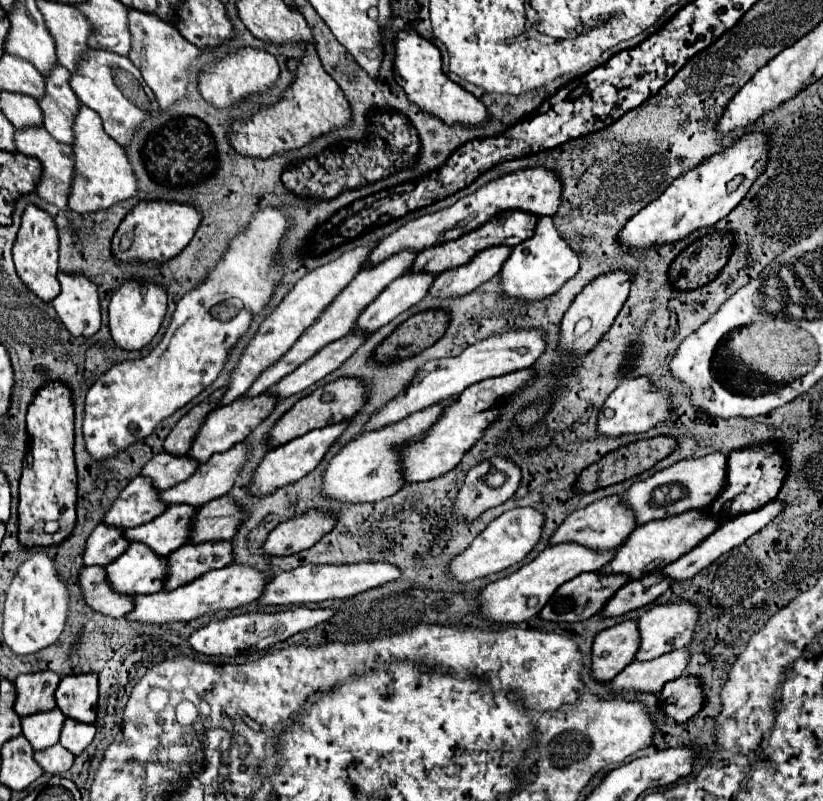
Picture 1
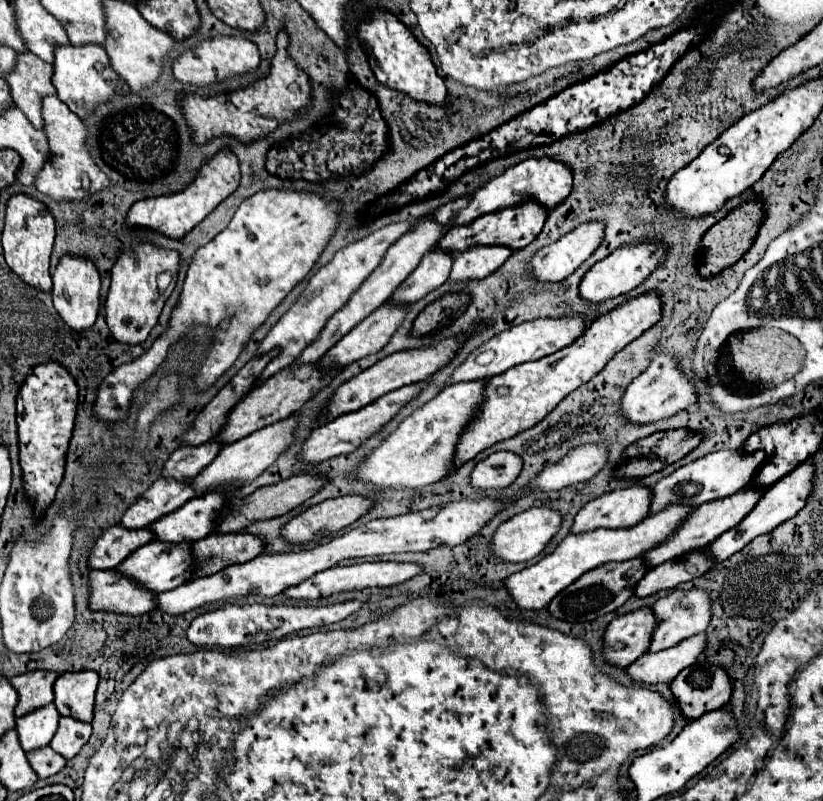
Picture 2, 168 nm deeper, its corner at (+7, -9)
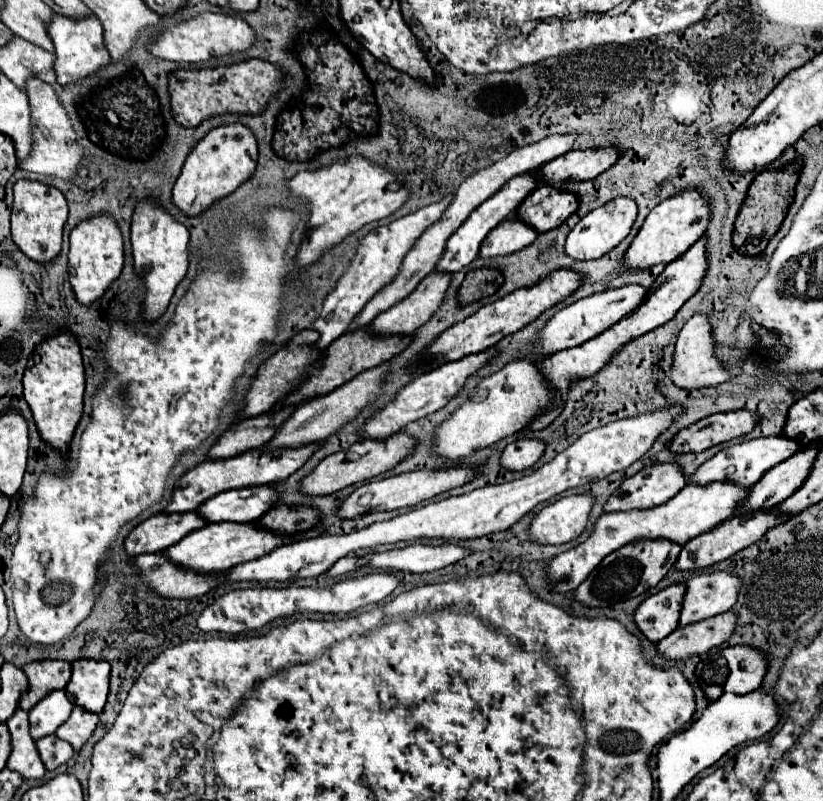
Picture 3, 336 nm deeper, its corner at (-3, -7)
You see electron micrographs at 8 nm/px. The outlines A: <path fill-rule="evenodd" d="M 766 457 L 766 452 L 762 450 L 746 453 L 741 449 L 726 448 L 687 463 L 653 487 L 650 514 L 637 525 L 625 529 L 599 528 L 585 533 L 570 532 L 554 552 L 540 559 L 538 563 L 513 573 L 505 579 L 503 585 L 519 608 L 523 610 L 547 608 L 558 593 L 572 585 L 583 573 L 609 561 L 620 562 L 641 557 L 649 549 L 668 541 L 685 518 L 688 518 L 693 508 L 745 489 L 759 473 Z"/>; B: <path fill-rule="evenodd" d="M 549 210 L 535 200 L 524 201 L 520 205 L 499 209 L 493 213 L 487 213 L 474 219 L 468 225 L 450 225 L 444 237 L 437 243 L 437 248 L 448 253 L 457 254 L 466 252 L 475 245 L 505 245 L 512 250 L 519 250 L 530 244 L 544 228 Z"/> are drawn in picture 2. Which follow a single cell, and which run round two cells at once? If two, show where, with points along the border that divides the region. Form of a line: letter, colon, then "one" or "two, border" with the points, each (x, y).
A: two, border (692, 508), (688, 504), (672, 502), (650, 514)
B: one

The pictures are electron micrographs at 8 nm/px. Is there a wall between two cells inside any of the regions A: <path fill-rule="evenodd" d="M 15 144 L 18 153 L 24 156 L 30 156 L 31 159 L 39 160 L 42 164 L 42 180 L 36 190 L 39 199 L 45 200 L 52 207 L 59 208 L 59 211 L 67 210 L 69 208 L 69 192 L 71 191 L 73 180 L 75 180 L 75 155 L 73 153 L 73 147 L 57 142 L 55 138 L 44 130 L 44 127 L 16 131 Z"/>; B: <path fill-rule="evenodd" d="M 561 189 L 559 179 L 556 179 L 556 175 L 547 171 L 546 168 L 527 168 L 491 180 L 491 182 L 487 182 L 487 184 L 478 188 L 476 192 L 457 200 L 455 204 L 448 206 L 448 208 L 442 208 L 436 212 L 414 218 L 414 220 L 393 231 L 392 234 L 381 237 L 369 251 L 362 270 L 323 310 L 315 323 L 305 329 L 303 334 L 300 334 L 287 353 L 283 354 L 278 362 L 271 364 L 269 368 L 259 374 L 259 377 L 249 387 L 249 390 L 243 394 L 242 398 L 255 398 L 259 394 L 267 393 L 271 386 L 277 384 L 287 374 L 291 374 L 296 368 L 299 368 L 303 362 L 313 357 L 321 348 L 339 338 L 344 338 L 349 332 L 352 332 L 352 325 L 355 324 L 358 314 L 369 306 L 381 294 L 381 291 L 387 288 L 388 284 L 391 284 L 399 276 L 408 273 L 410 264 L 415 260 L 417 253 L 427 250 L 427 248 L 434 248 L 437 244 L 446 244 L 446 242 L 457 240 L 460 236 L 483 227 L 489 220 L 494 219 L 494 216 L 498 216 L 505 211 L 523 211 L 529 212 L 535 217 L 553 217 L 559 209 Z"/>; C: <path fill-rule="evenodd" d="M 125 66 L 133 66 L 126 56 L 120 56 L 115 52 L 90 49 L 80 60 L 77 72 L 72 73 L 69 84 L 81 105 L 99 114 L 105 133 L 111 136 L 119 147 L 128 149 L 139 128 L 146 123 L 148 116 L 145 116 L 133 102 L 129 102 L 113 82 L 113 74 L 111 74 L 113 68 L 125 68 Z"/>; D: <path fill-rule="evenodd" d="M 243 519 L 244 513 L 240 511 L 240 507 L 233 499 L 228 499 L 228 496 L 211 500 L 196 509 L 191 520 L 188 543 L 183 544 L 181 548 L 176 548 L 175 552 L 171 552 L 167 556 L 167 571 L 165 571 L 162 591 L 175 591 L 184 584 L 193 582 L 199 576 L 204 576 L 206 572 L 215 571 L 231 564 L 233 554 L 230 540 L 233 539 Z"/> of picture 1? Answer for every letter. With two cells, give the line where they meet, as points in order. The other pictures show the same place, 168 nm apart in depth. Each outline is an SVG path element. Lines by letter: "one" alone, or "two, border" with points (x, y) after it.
A: one
B: two, border (416, 253), (411, 250), (399, 251), (377, 265), (362, 270)
C: one
D: two, border (229, 542), (207, 541), (188, 543)

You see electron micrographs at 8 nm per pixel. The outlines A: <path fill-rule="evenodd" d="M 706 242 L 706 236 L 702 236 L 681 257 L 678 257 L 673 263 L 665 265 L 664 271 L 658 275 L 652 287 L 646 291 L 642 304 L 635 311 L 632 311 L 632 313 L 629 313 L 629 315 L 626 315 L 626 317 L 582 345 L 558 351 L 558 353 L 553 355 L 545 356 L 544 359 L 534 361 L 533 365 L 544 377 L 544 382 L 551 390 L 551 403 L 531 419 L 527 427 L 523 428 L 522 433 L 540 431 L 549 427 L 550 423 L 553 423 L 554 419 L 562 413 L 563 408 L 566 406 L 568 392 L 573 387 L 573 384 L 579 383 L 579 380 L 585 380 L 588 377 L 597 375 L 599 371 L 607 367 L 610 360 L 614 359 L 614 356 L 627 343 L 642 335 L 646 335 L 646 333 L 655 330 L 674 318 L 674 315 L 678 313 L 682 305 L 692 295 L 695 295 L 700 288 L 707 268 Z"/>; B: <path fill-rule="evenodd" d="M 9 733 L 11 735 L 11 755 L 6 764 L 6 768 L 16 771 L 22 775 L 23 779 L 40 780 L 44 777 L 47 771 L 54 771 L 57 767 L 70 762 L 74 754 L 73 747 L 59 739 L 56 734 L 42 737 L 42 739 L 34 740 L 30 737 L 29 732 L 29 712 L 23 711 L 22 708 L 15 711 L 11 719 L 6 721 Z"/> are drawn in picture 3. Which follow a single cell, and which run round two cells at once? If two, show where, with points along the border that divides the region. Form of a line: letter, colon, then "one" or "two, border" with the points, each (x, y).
A: one
B: two, border (35, 742), (34, 744), (41, 762), (47, 770)

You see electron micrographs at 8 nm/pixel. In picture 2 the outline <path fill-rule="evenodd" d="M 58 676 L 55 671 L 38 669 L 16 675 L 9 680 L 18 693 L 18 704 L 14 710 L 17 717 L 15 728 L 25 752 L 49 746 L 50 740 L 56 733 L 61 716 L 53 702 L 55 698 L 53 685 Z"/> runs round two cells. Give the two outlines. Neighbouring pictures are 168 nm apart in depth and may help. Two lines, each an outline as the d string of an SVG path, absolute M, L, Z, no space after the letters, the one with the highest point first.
M38 669L12 677L9 680L10 684L18 693L15 717L22 717L26 713L52 703L55 698L53 685L58 676L55 671Z
M54 702L17 717L15 728L22 749L27 752L49 746L58 728L60 717Z

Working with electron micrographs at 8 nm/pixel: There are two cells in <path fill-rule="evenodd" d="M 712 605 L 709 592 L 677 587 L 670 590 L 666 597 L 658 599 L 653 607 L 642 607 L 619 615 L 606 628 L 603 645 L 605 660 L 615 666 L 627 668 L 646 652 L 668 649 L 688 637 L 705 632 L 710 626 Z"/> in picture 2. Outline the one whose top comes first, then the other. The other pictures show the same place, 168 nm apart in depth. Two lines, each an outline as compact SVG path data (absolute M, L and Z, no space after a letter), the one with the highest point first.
M677 587L670 590L666 597L658 599L653 605L657 627L652 635L652 642L650 642L648 652L668 649L668 647L673 647L673 645L688 639L688 637L705 632L707 627L710 626L712 605L709 592L702 589L685 590L683 587Z
M642 607L619 615L606 628L603 645L605 660L627 668L648 652L656 627L653 607Z

